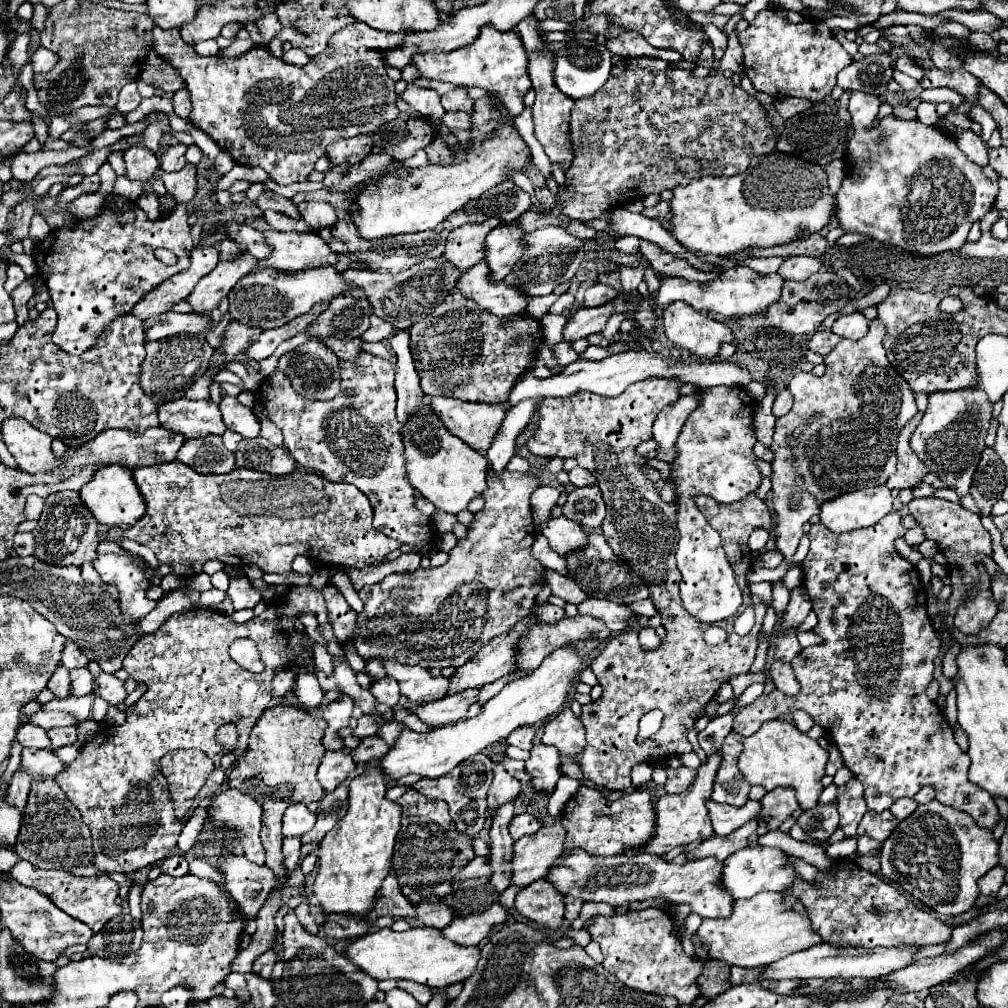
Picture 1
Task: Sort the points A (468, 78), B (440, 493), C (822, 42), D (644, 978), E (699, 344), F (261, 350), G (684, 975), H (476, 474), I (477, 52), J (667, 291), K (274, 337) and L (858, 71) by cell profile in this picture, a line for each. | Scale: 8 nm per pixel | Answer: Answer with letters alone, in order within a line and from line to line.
A I
B H
C
D G
E
F K
J
L

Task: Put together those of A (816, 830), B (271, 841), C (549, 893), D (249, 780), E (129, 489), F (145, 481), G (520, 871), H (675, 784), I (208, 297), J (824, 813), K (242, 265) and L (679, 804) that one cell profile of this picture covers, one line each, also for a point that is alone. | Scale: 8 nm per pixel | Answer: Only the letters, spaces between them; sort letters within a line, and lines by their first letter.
A J
B D
C
E
F
G
H
I K
L

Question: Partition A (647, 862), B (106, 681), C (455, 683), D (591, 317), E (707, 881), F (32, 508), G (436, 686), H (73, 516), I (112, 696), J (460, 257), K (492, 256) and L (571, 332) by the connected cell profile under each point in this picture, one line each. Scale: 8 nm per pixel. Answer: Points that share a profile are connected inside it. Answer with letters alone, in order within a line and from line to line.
A E
B I
C
D L
F
G
H
J
K

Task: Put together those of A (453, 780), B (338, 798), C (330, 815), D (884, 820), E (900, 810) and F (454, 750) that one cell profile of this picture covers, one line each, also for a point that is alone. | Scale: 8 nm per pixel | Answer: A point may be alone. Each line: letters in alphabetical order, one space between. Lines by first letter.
A
B C
D
E
F

